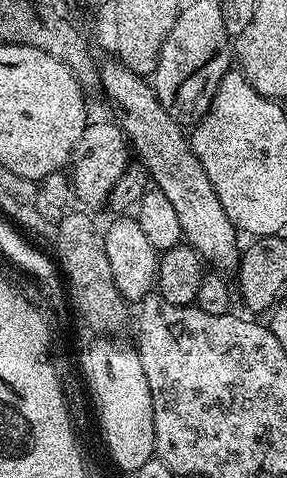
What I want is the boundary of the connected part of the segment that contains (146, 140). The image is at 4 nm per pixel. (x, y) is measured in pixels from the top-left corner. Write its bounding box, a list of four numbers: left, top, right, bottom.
[99,60,241,272]

